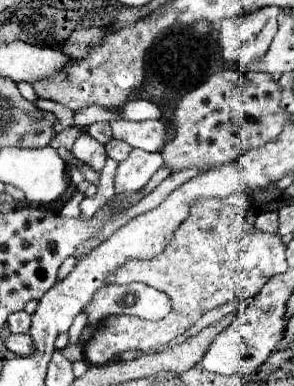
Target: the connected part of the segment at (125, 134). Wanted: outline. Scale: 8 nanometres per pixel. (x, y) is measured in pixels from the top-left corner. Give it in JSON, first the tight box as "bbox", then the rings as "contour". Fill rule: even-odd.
{"bbox":[113,120,167,152],"contour":[[[113,120],[113,138],[127,142],[131,148],[141,148],[147,152],[163,152],[167,144],[165,122],[147,120],[147,122],[129,122],[129,120]]]}

